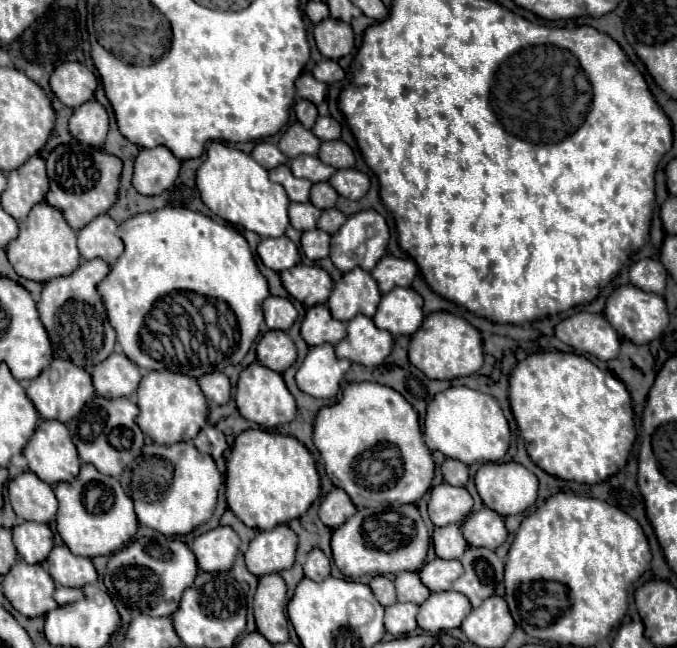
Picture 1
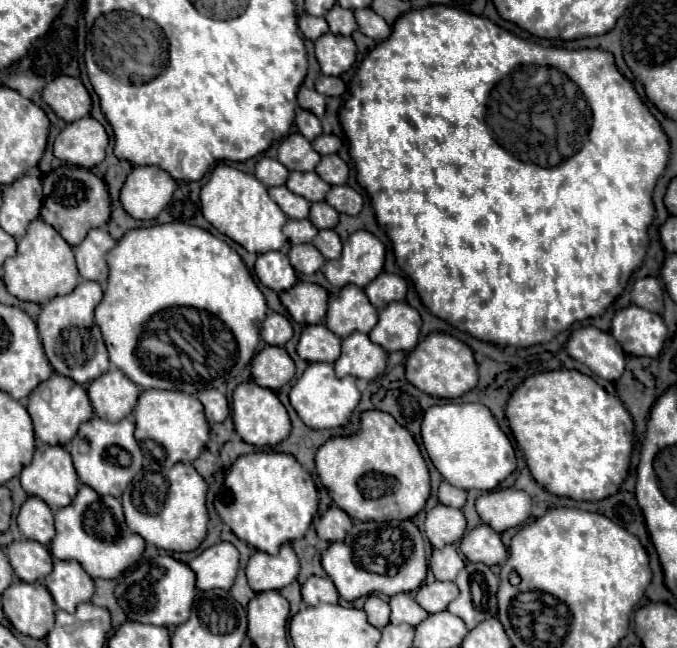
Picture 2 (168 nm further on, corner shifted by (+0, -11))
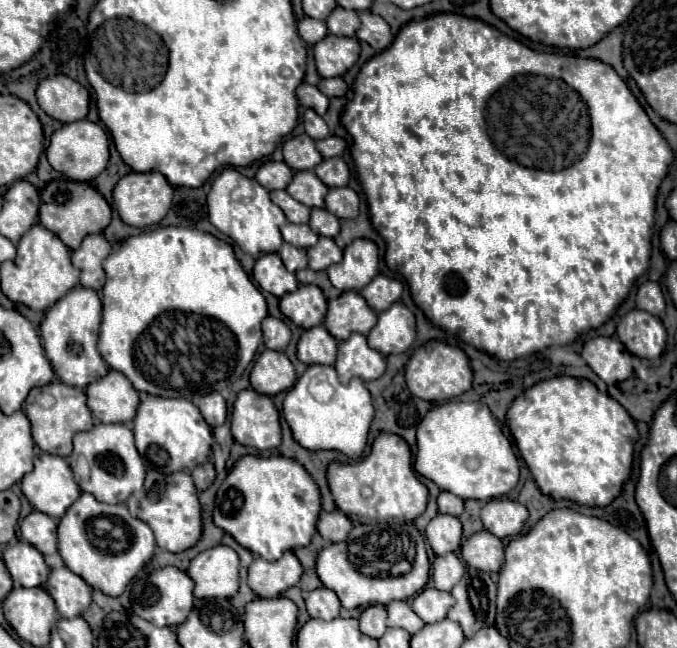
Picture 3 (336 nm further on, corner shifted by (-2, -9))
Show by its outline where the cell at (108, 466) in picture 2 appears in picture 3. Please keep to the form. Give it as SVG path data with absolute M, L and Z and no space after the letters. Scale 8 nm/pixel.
M95 424L89 432L79 432L73 438L73 454L67 460L79 488L93 494L97 502L121 504L139 490L145 480L143 460L135 450L131 428L125 424Z

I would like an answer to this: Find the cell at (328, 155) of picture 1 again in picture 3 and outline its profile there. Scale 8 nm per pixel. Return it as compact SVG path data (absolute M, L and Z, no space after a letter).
M327 158L327 160L323 160L319 166L315 166L315 174L329 188L347 186L347 180L349 180L349 168L343 162L343 158Z

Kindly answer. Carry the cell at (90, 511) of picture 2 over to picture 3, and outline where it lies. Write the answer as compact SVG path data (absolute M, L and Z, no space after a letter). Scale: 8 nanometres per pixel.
M83 492L79 500L59 520L59 554L65 566L79 574L93 590L107 596L121 596L127 584L155 556L155 538L151 528L129 514L125 504L101 504L93 494Z

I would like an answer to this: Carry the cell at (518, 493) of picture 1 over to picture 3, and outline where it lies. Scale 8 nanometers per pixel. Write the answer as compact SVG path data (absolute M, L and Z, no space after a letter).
M507 498L491 500L481 510L483 528L501 540L507 536L517 536L523 530L523 522L527 520L527 516L529 512L523 504Z

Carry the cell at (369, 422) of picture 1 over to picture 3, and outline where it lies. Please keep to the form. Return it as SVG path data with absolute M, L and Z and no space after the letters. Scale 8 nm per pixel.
M379 434L371 446L371 454L355 464L329 464L327 480L337 510L353 522L367 524L391 518L413 522L427 506L427 488L413 470L411 450L407 442L395 434Z

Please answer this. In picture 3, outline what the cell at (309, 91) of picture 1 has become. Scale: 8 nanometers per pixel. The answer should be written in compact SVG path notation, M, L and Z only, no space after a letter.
M305 82L297 88L297 100L301 106L313 108L317 114L325 114L329 106L329 98L323 92L319 92L317 86L311 86Z

